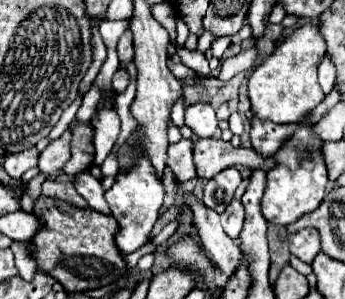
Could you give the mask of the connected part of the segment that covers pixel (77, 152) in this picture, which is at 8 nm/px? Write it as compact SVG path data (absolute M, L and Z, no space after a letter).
M76 122L70 124L72 140L70 140L70 152L72 158L64 164L64 174L80 174L80 170L90 170L94 162L94 128L92 124Z

